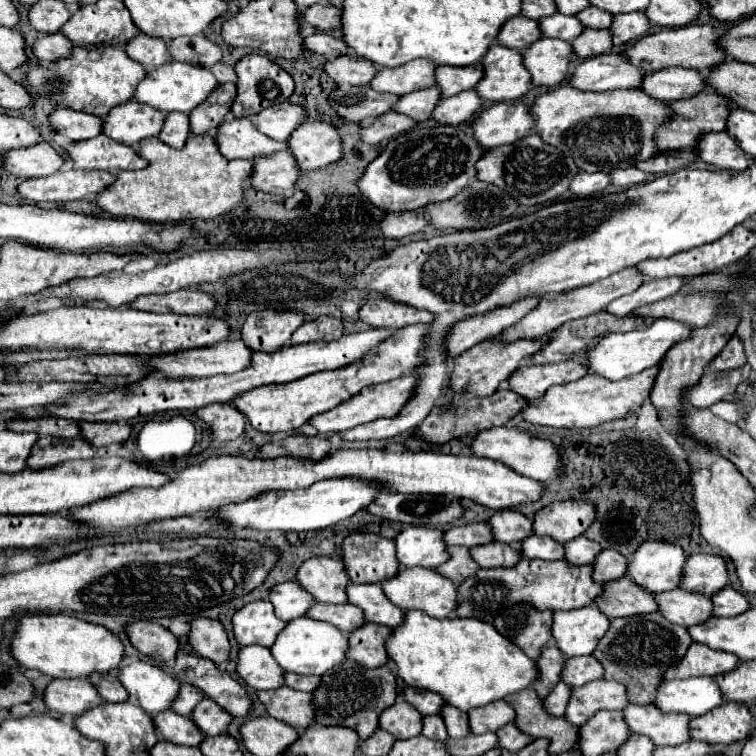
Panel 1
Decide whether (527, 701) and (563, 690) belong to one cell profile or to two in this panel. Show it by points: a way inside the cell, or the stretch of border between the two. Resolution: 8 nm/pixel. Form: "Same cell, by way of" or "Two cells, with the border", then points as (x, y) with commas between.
Two cells, with the border (542, 698), (543, 709), (546, 710), (548, 714), (551, 714), (551, 717), (563, 717)

